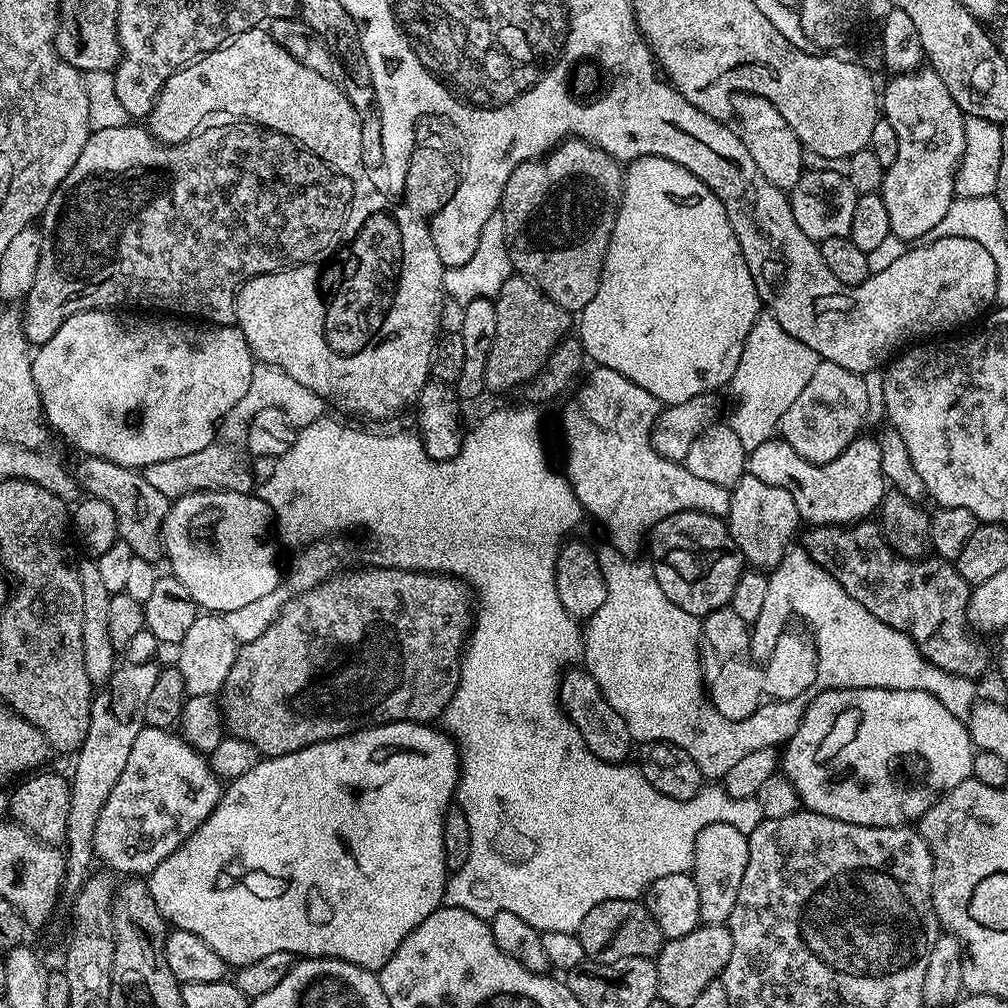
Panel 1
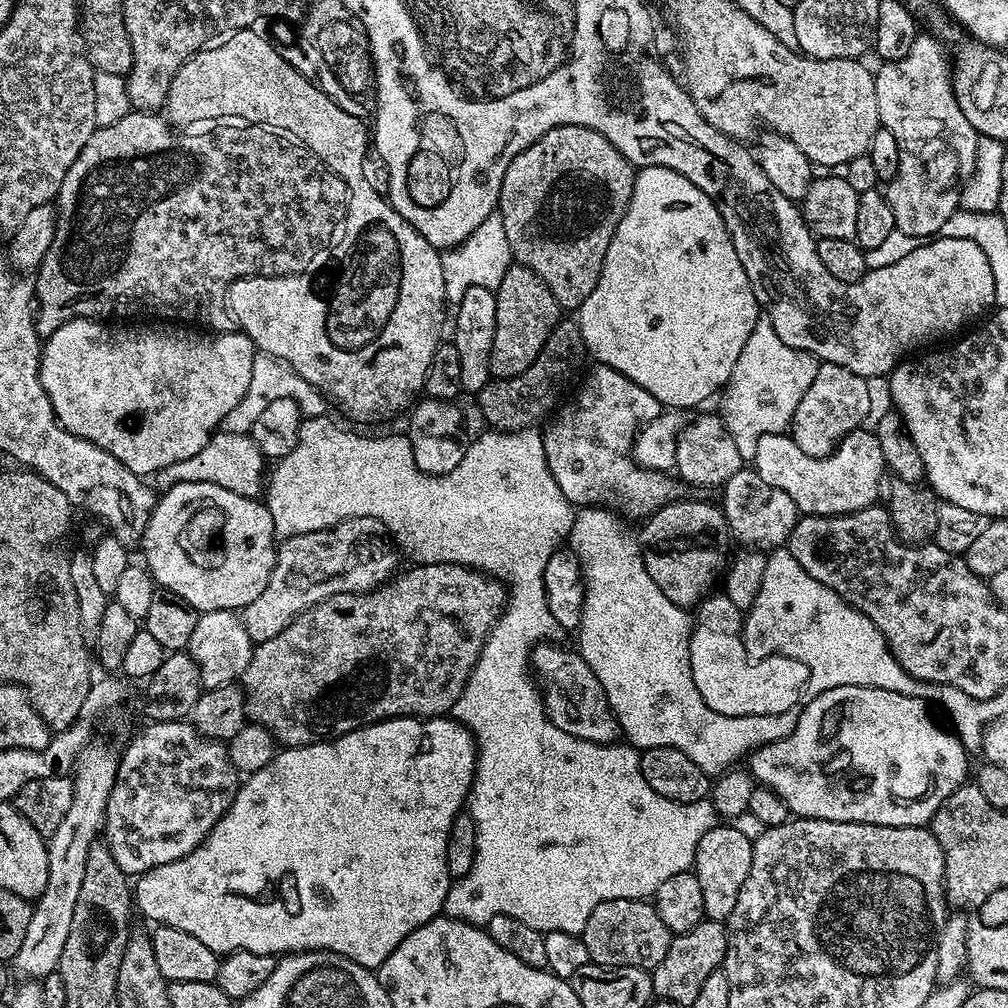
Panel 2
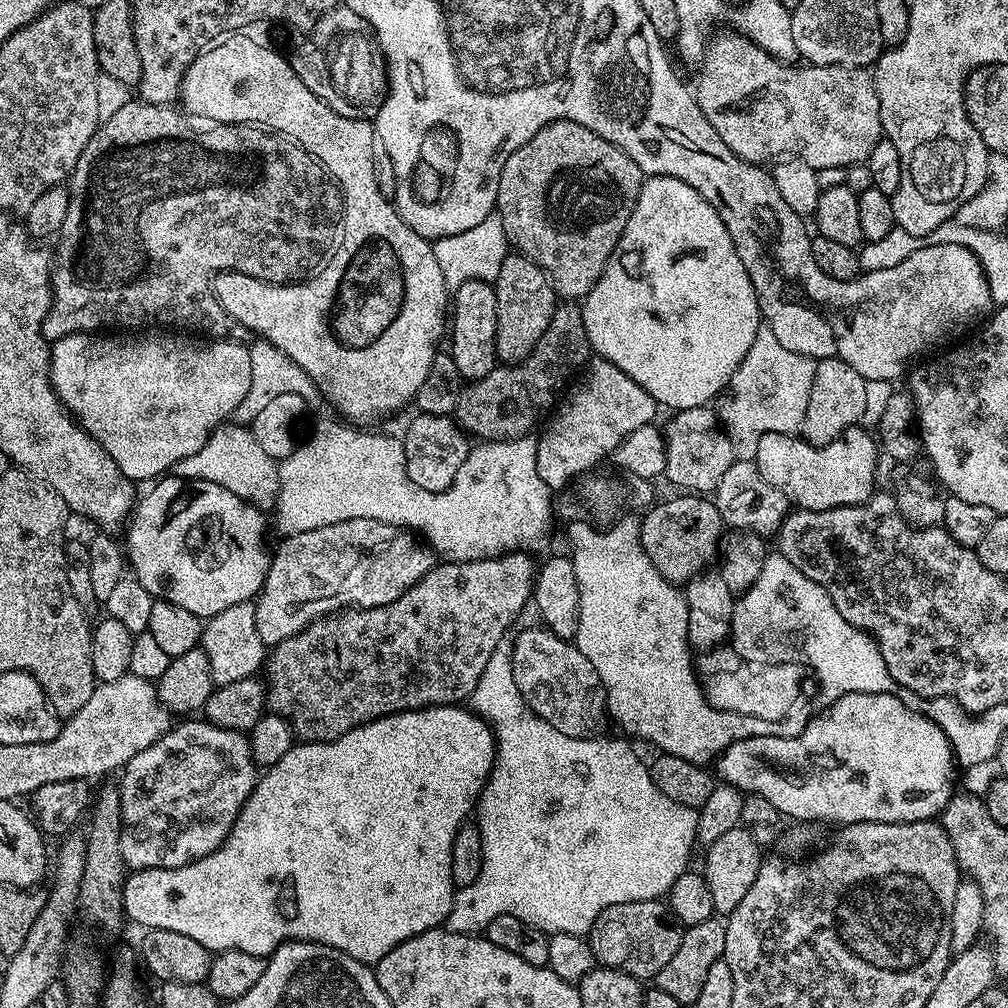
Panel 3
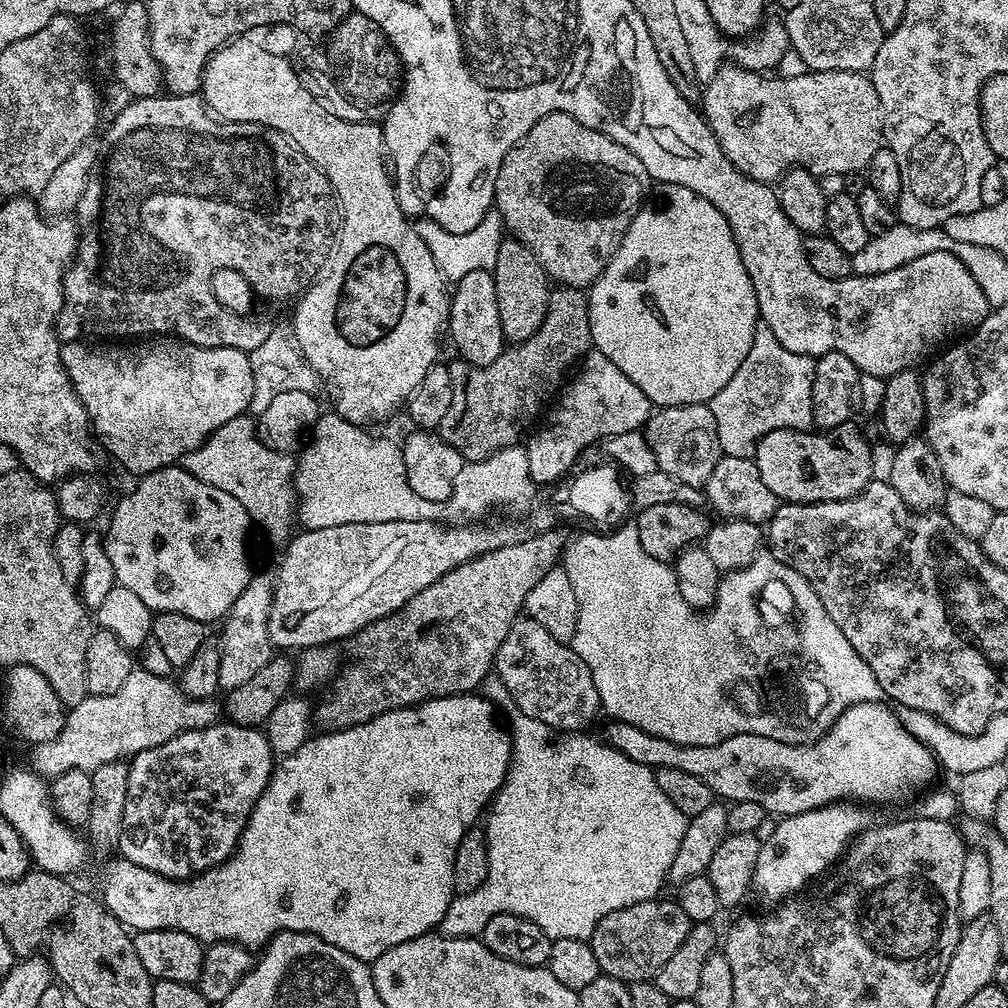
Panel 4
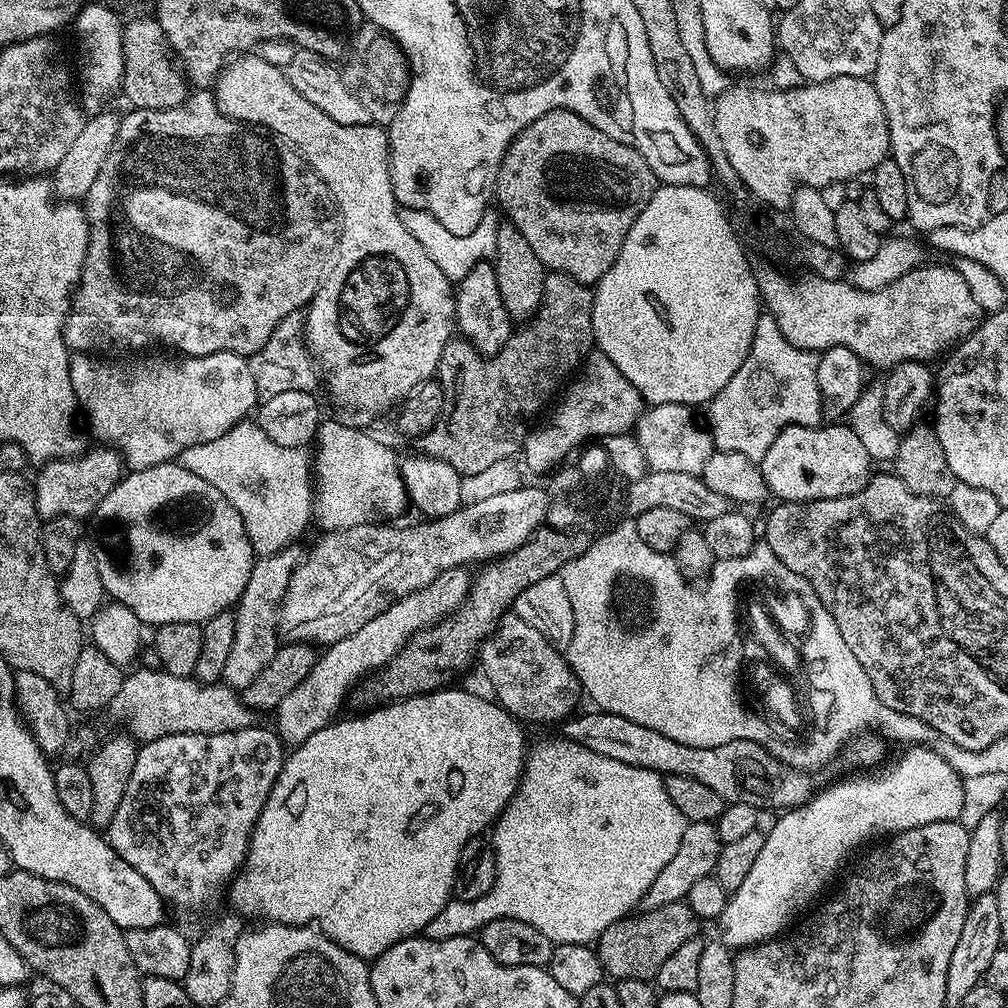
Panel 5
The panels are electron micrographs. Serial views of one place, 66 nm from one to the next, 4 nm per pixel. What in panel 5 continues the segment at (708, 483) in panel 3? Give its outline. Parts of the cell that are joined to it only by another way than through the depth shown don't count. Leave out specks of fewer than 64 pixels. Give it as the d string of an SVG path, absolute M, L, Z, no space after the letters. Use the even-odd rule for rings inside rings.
M654 404L645 407L640 413L640 419L634 425L634 435L638 446L642 446L642 454L651 470L675 470L681 474L703 473L706 462L710 462L714 451L712 434L703 423L696 421L696 416L687 404Z

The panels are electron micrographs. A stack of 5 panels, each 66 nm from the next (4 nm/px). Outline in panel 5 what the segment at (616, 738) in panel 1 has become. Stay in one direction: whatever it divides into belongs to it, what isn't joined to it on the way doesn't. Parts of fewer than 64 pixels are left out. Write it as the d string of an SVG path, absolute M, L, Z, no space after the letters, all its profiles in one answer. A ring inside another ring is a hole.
M512 610L504 613L499 627L481 644L478 664L484 667L485 678L496 691L496 703L511 716L529 725L569 719L582 697L580 681L572 671L567 655L538 630L534 630L534 626L522 622L522 618L518 618Z

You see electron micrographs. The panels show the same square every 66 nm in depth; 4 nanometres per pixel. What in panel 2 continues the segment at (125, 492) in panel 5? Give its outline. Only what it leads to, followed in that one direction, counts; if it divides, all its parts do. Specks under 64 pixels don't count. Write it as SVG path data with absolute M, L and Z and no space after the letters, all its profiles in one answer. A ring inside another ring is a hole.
M178 482L178 486L159 493L144 531L143 563L152 575L153 584L189 604L197 613L241 610L265 590L274 570L277 545L278 537L267 503L222 490L222 486L214 486L214 482Z

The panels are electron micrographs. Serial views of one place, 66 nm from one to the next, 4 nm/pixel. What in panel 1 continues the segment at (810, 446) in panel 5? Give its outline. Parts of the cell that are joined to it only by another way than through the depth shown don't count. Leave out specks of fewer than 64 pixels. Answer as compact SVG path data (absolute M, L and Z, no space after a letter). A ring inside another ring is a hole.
M871 435L856 437L834 462L811 464L798 458L786 441L773 438L762 442L748 453L747 471L770 486L782 486L794 498L801 521L808 526L847 526L864 522L877 511L884 501L886 481L882 470L882 450Z

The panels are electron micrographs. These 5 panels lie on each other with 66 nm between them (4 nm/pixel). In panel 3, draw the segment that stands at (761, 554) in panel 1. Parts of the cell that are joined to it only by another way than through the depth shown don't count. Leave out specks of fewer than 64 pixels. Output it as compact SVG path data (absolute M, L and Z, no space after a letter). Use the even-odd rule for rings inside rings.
M739 458L726 470L726 474L722 474L718 486L714 489L714 503L729 529L753 532L765 538L775 537L790 511L790 501L786 494L770 486L770 482L762 478L758 466L753 461Z

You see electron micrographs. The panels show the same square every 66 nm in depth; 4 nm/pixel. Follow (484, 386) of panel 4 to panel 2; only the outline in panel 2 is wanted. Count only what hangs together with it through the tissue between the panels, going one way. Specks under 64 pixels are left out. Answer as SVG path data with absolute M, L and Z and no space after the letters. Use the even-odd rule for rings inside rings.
M561 318L554 330L550 330L546 346L542 346L538 358L534 358L529 368L522 370L522 374L505 380L493 378L488 381L487 386L478 394L481 414L492 423L489 425L493 429L502 432L515 432L516 429L535 425L535 420L543 421L561 403L560 395L563 394L564 387L583 366L584 360L586 361L586 349L579 323L575 319Z

